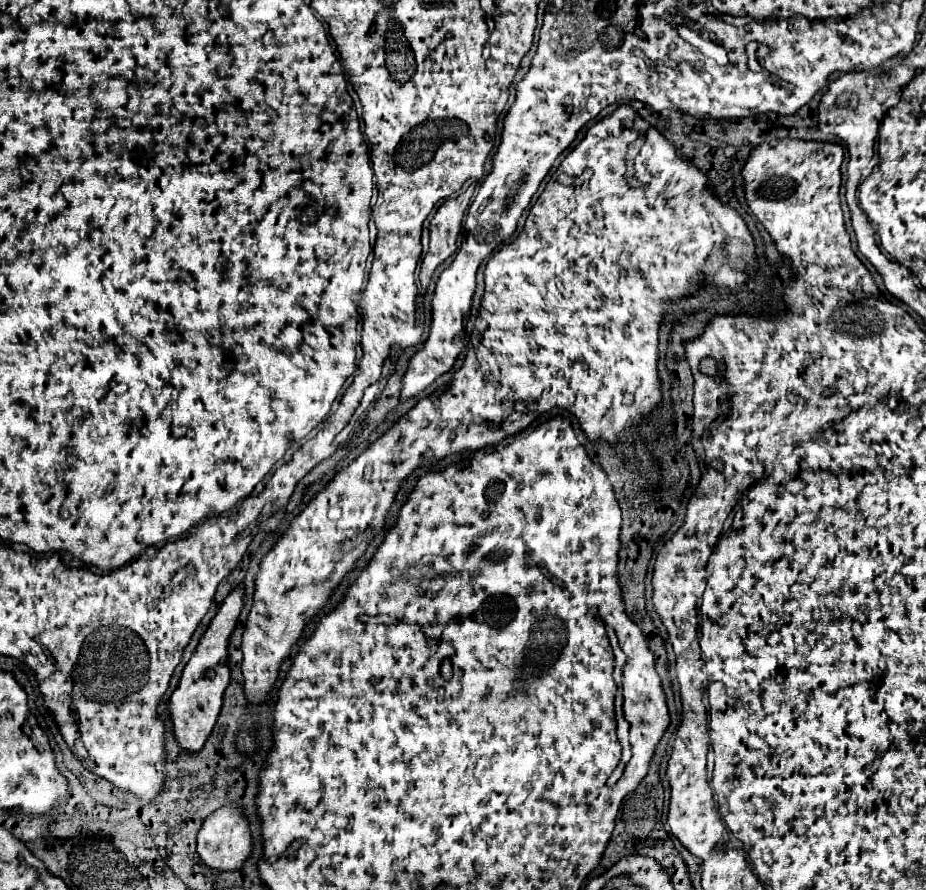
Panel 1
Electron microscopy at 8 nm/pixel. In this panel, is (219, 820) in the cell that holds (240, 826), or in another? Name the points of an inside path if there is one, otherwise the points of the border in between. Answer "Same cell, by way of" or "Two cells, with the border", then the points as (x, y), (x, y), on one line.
Same cell, by way of (233, 818)

